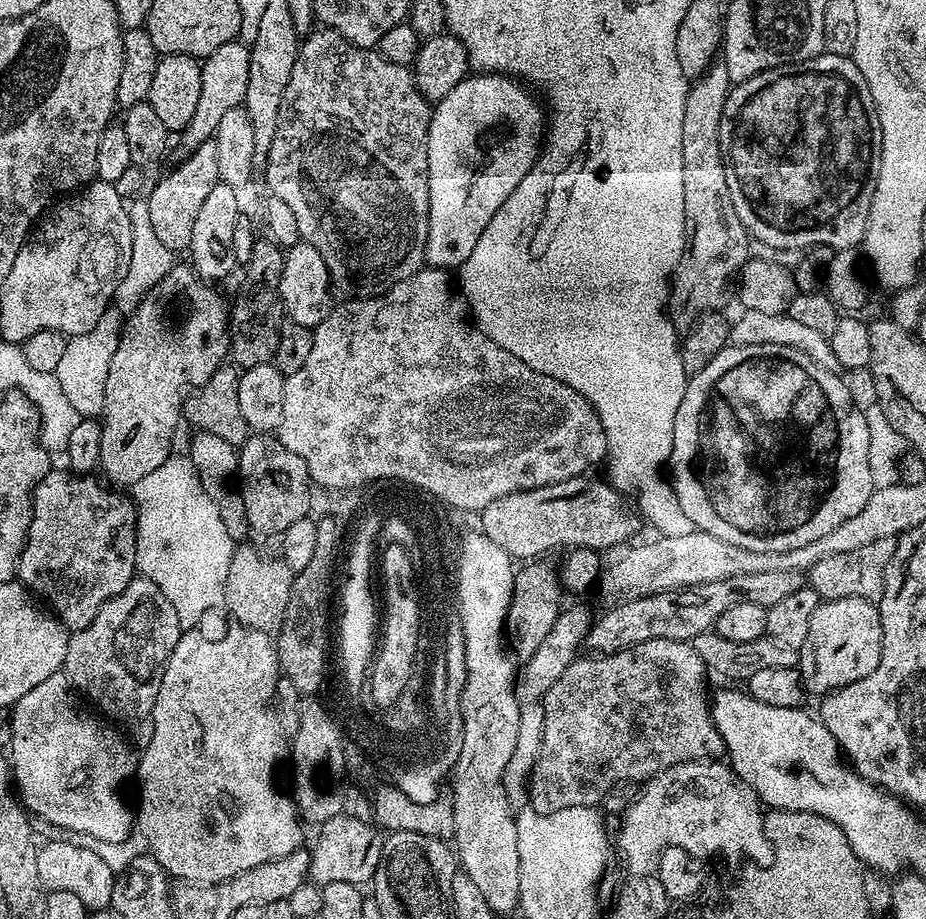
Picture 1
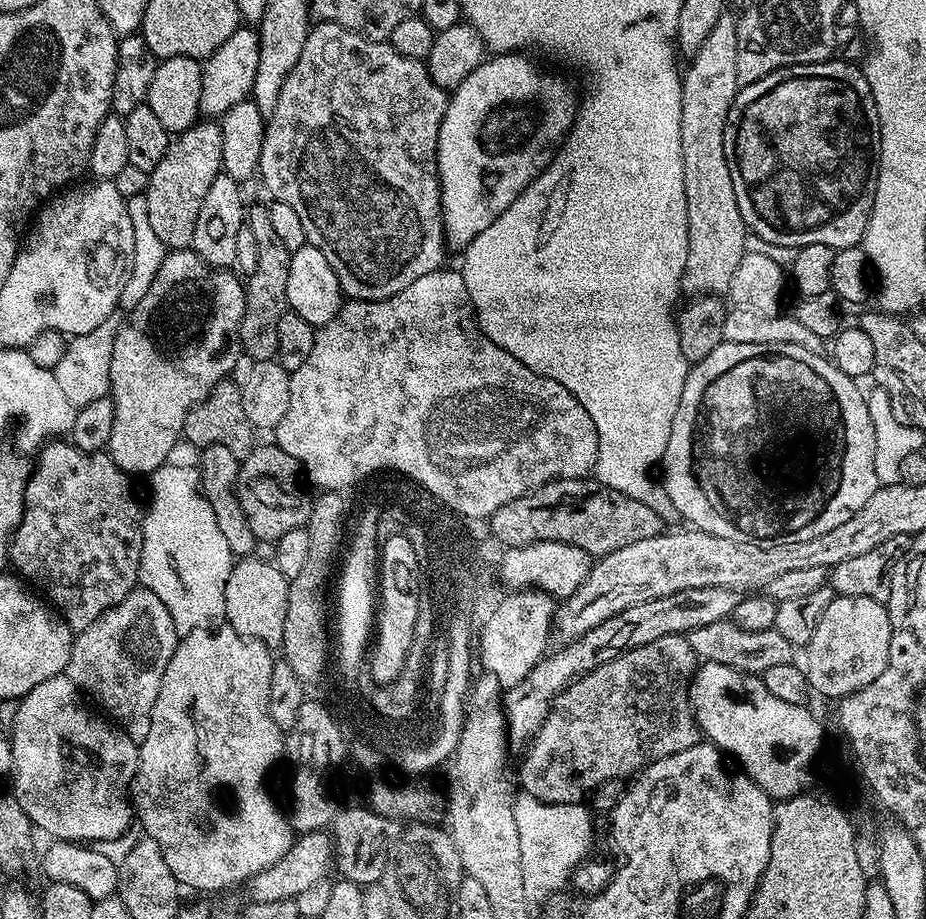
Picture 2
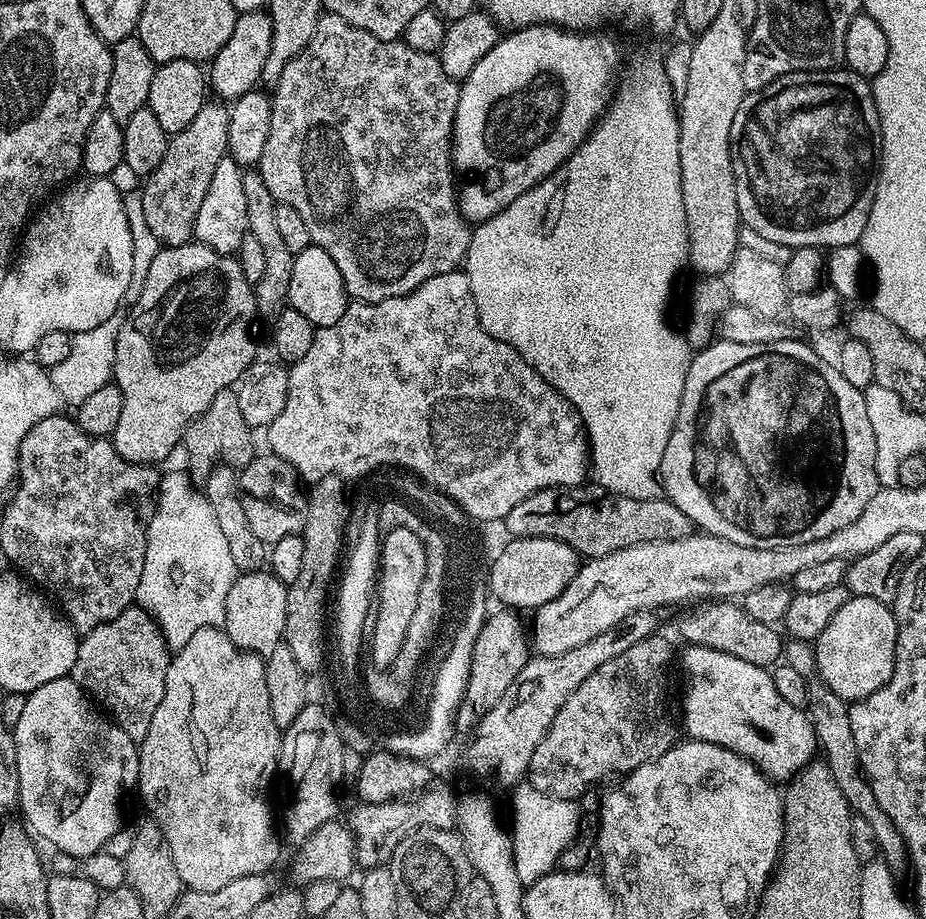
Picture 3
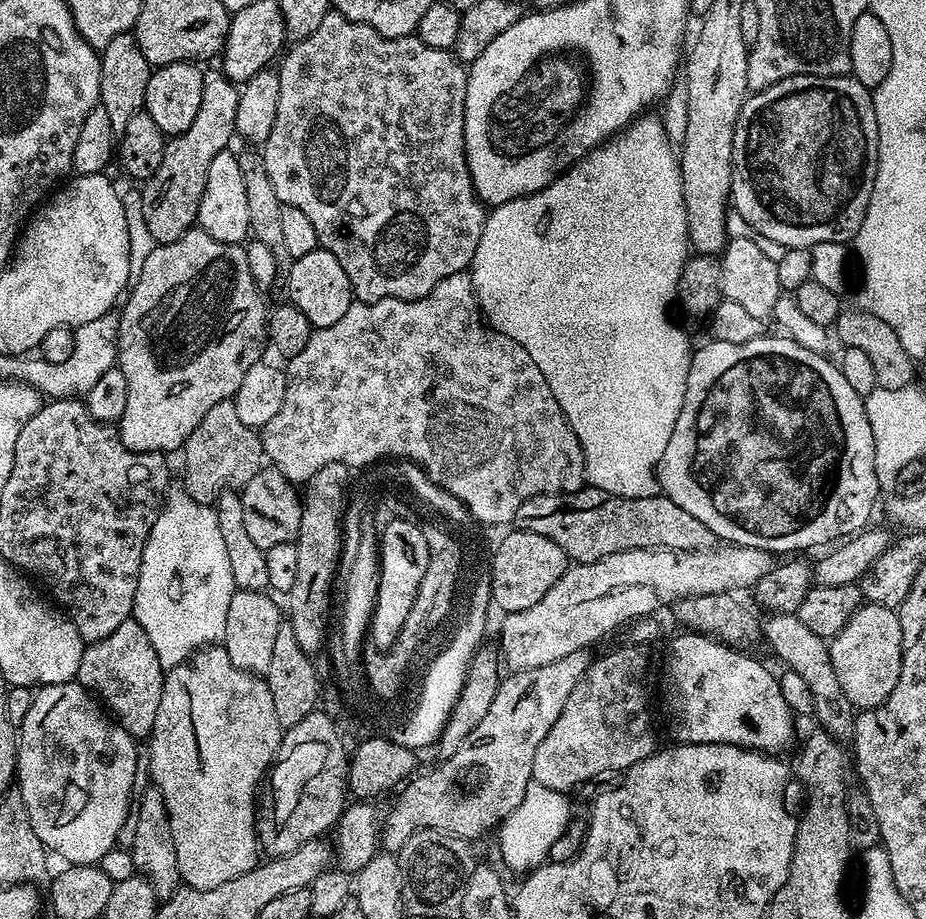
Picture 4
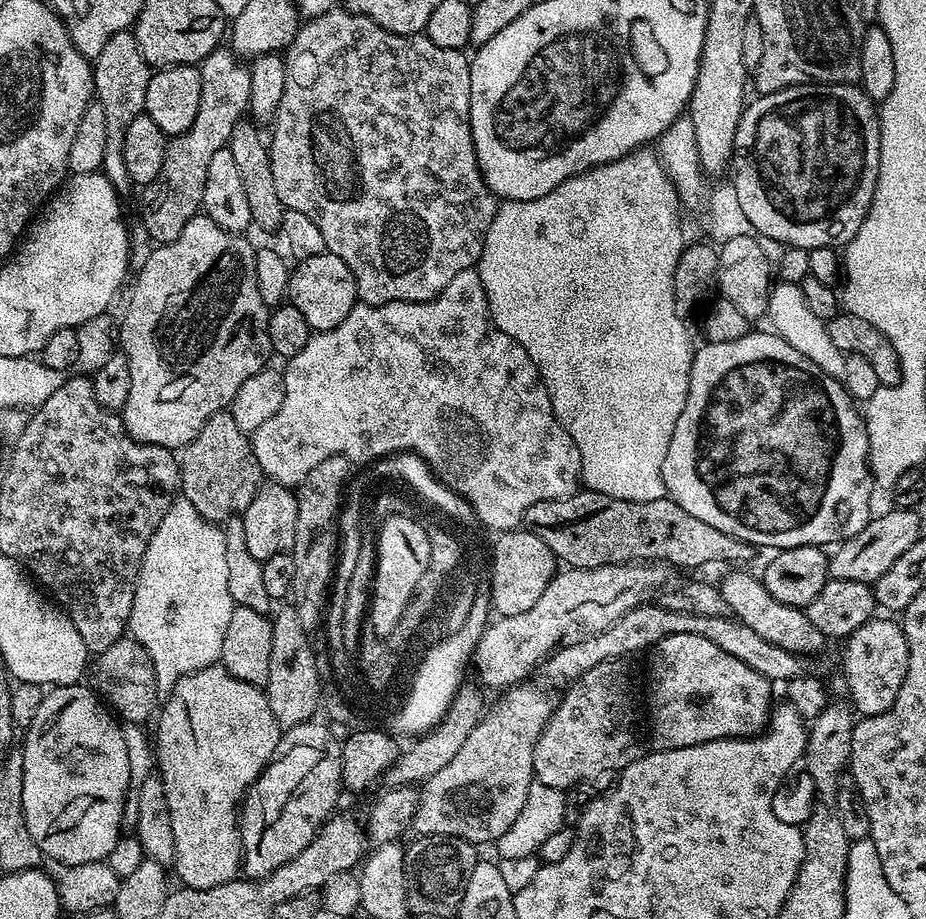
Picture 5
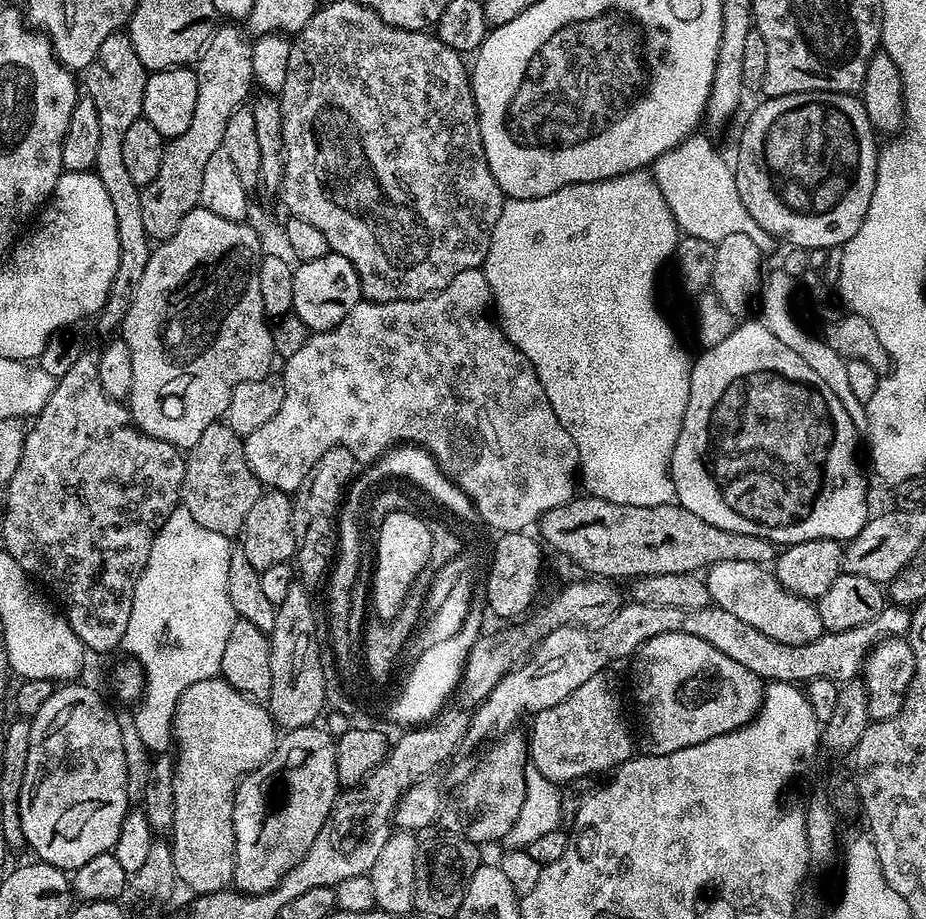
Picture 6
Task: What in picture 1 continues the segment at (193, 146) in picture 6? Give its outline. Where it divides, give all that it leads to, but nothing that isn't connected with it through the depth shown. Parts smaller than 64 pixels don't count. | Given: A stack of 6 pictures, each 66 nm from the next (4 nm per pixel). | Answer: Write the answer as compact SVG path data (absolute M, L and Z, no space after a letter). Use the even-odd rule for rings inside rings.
M215 139L202 142L202 146L198 146L196 150L187 153L183 158L185 160L177 168L170 169L153 186L152 193L147 193L146 196L148 209L150 210L150 223L154 225L154 234L174 254L188 252L190 237L194 235L194 222L198 218L198 209L204 205L206 197L210 195L210 190L214 190L214 186L220 183L220 175L218 174L218 150L216 149Z

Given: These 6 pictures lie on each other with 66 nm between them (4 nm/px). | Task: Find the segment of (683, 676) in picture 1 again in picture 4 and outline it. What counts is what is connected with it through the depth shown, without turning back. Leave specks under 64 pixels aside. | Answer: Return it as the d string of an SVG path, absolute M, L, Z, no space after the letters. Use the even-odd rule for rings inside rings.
M640 646L627 647L616 648L601 660L600 657L593 659L578 686L574 686L570 698L566 698L566 706L562 706L562 714L558 714L558 722L550 726L550 734L542 738L538 754L534 754L532 778L535 783L568 794L571 788L603 772L623 773L657 751L656 732L652 729L652 716L648 713L648 688L644 685L644 675L648 672L648 656L644 652L647 651Z

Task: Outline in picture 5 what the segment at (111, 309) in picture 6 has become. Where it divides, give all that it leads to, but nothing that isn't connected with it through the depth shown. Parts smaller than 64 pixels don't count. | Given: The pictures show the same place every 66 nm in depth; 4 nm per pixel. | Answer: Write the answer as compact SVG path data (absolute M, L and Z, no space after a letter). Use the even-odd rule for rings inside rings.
M132 30L114 34L114 38L102 46L102 54L95 56L92 64L94 100L102 106L102 114L106 114L106 158L102 171L121 194L134 188L130 174L126 174L126 162L122 162L122 138L126 138L130 122L144 115L146 86L150 86L152 73L153 69L146 62Z

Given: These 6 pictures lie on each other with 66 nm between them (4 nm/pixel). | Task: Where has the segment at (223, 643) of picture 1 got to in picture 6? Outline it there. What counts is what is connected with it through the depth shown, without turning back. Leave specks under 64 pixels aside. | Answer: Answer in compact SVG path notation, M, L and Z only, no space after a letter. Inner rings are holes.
M223 678L194 682L182 694L180 704L172 719L172 739L175 744L174 759L174 822L170 843L174 854L177 881L192 894L223 892L232 884L234 870L234 798L236 787L248 773L261 768L272 757L278 743L278 729L267 707L250 696L243 696Z

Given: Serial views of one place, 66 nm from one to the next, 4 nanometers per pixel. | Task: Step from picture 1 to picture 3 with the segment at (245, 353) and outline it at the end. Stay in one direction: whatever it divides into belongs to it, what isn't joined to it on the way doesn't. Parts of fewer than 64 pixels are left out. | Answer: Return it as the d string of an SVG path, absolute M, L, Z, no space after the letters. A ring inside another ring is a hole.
M248 170L244 172L242 186L246 193L246 222L248 232L262 242L262 251L266 257L266 274L262 274L262 282L254 286L256 294L256 315L261 321L271 322L282 314L282 310L289 307L288 291L290 290L290 270L292 269L292 257L294 253L287 248L278 231L278 225L274 210L277 200L274 194L266 187L266 182L262 182L262 174L259 170Z

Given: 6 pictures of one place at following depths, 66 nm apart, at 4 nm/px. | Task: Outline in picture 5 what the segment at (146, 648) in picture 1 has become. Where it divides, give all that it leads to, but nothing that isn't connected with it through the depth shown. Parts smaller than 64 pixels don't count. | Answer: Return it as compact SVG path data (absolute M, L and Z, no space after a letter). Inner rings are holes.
M125 638L114 642L114 646L110 646L110 650L95 653L90 664L90 676L91 672L90 687L92 691L121 721L129 720L132 724L140 724L143 720L150 719L149 721L151 721L153 719L158 708L156 675L146 650L139 642Z

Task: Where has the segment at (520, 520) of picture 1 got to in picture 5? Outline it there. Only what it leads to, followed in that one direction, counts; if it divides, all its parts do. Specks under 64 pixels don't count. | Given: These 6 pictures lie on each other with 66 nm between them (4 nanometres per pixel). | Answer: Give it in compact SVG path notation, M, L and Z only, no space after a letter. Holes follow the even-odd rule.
M577 490L566 498L534 502L534 506L526 510L523 527L538 534L538 538L550 546L557 561L570 568L597 568L633 562L667 562L680 568L700 568L703 564L740 566L743 560L752 560L758 555L753 545L709 526L694 518L694 514L686 514L682 506L667 498L654 502L630 502Z

